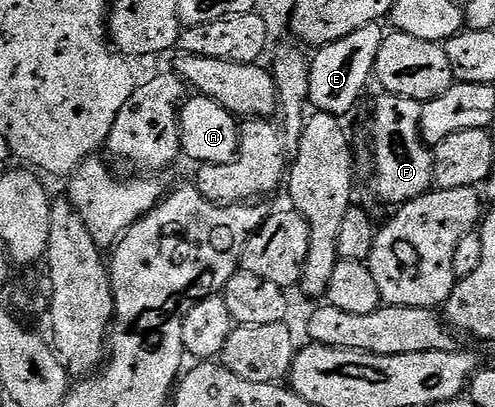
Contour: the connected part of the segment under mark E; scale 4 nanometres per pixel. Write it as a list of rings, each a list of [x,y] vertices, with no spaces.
[[[381,23],[365,24],[360,30],[352,30],[344,38],[317,49],[310,60],[310,104],[319,112],[327,112],[339,118],[358,104],[366,83],[374,76],[376,54],[380,54],[384,29]]]

